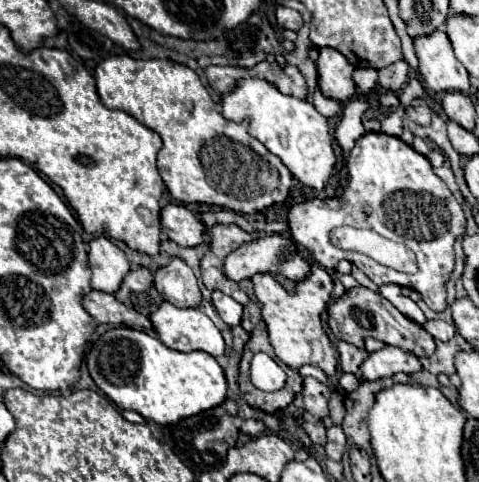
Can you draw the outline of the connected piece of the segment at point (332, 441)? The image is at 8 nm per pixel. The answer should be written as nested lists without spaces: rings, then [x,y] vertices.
[[[333,425],[331,429],[327,429],[327,445],[325,445],[327,457],[329,457],[329,459],[335,459],[335,461],[341,461],[343,449],[345,449],[343,429],[337,427],[337,425]]]

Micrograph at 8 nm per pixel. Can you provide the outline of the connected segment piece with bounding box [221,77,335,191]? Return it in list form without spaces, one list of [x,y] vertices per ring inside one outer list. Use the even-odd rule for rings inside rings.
[[[249,77],[239,79],[235,89],[221,97],[221,113],[235,123],[249,121],[249,135],[259,139],[273,155],[277,155],[303,185],[321,191],[329,183],[335,167],[333,139],[329,135],[327,119],[311,103],[279,93],[279,89],[269,81]]]

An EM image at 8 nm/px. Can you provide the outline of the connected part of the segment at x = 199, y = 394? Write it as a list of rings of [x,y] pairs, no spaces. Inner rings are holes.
[[[115,327],[115,329],[109,329],[105,335],[101,335],[87,353],[87,367],[97,387],[119,409],[137,411],[145,419],[151,419],[159,425],[173,425],[179,419],[193,417],[195,413],[213,409],[227,399],[227,379],[223,375],[223,369],[215,361],[215,357],[203,351],[181,353],[181,351],[169,349],[159,339],[147,335],[145,331],[137,331],[129,327]]]

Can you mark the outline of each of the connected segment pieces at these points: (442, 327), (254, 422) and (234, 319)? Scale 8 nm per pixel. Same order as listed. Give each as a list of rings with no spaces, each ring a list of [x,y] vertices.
[[[429,319],[429,321],[425,323],[425,329],[427,329],[435,339],[439,339],[439,341],[449,341],[449,339],[457,333],[455,325],[449,325],[449,323],[437,321],[437,319]]]
[[[249,419],[249,421],[243,423],[241,431],[247,433],[247,435],[251,435],[251,437],[257,437],[257,435],[261,435],[261,433],[265,431],[265,425],[263,425],[263,421],[259,421],[259,419]]]
[[[213,291],[213,305],[219,313],[219,317],[229,325],[235,327],[241,323],[241,315],[243,315],[243,305],[239,305],[237,301],[233,301],[231,297],[227,297],[221,291]]]

